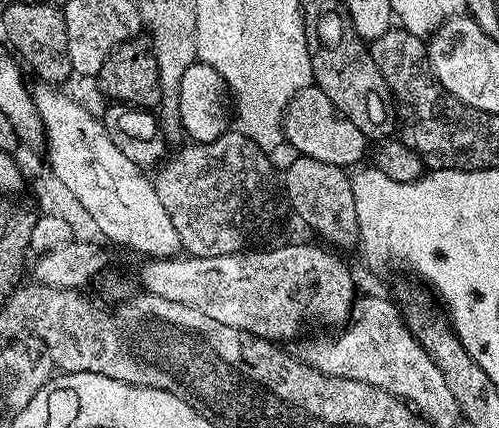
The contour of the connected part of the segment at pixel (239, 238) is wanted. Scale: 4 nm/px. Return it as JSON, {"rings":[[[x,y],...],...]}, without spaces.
{"rings":[[[228,130],[207,144],[190,142],[187,145],[174,157],[171,155],[152,176],[156,194],[160,194],[160,202],[164,202],[164,210],[168,210],[172,226],[176,226],[182,248],[191,256],[216,258],[220,254],[244,252],[257,245],[254,243],[264,239],[278,220],[278,204],[274,201],[276,172],[274,176],[274,168],[266,157],[269,155],[237,130]]]}

